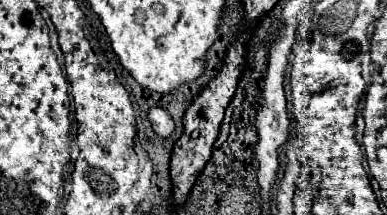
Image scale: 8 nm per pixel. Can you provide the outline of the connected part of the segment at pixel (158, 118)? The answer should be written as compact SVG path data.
M151 107L149 113L147 113L147 119L149 119L153 131L159 137L169 137L173 133L173 129L175 129L175 123L173 123L171 115L163 107Z

